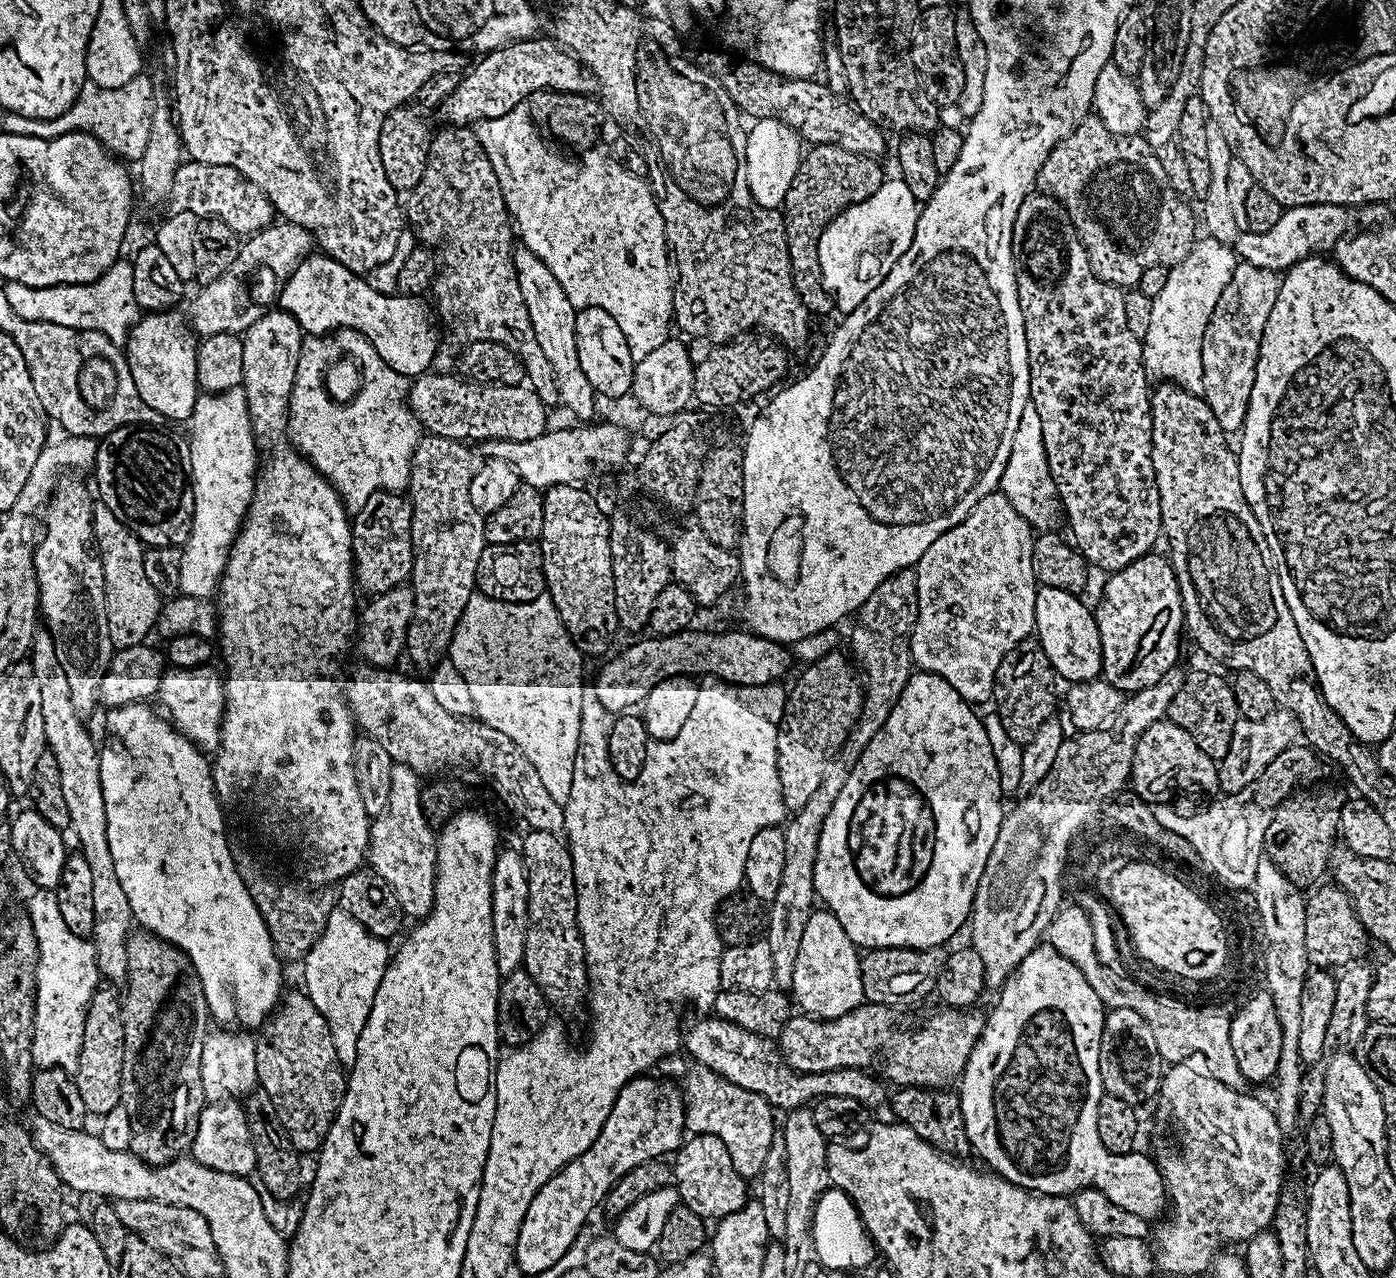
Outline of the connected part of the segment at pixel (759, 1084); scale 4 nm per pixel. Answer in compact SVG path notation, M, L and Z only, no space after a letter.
M717 1016L700 1019L682 1034L683 1047L695 1059L693 1061L703 1068L714 1070L743 1089L758 1093L766 1098L773 1109L794 1110L806 1102L808 1104L825 1096L842 1097L844 1088L848 1088L848 1068L808 1073L793 1070L773 1037L743 1030L737 1024Z

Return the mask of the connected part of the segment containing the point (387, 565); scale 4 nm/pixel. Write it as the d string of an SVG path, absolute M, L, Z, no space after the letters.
M379 491L367 499L351 517L354 580L371 594L389 592L409 579L412 571L413 509L403 495L395 491Z

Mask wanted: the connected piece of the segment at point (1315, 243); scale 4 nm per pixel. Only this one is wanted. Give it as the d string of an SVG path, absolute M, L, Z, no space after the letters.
M1330 203L1287 208L1273 229L1263 234L1242 230L1232 246L1241 261L1263 269L1284 272L1308 256L1333 251L1338 240L1354 226L1351 212L1345 205Z

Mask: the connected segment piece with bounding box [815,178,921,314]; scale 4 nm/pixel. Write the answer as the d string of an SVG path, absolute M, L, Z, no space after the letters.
M888 178L882 186L878 186L878 190L874 190L874 194L870 194L870 198L866 198L857 204L851 204L844 212L839 212L835 218L826 226L826 230L822 230L822 238L816 243L815 263L820 264L820 276L824 279L823 287L832 293L832 299L837 309L841 308L841 313L847 314L863 302L874 290L878 290L878 286L886 278L886 274L890 274L890 270L894 270L894 266L898 262L898 258L902 258L902 254L906 254L908 247L912 245L912 239L916 233L916 223L920 217L921 205L916 204L917 193L910 186L906 186L906 182L899 178Z

